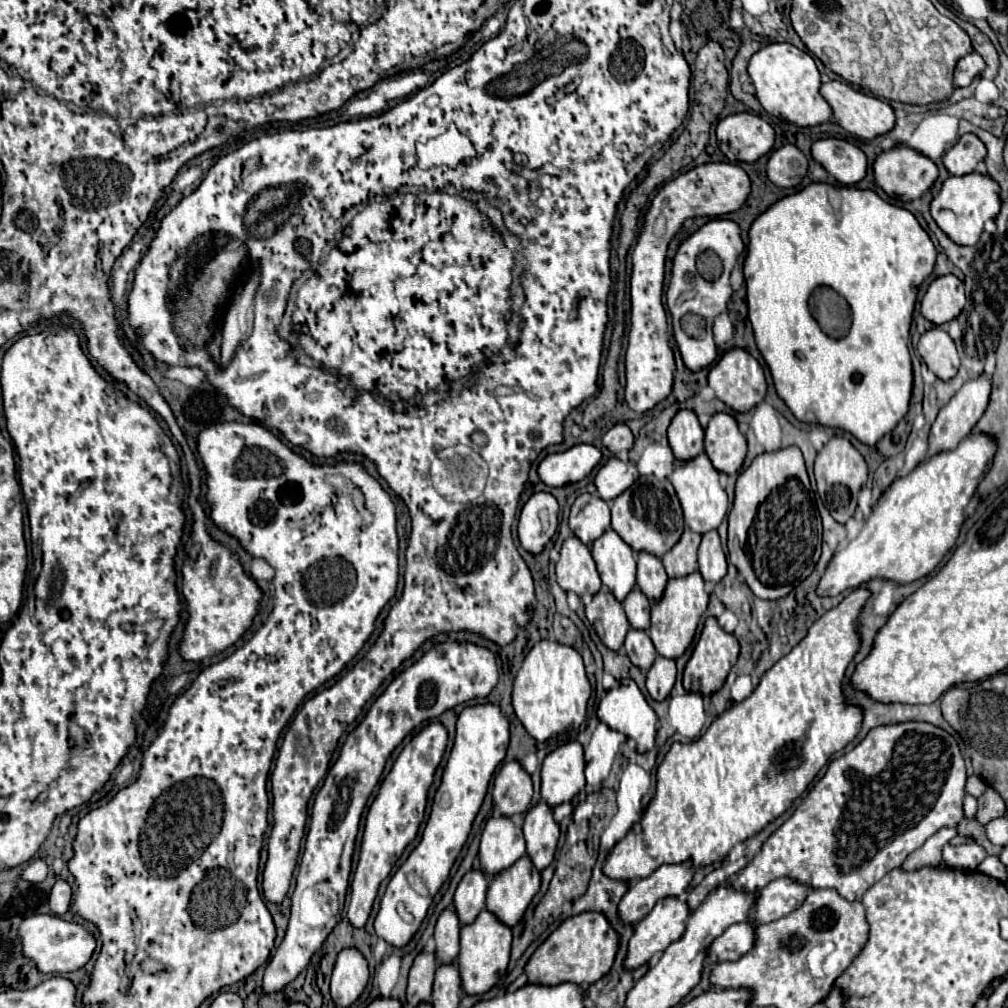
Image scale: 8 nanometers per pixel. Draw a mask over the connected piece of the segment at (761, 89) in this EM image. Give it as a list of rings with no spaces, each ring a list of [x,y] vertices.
[[[770,43],[752,55],[748,73],[756,87],[756,97],[760,105],[770,115],[780,115],[798,127],[816,127],[832,119],[830,105],[818,93],[820,71],[810,53],[790,43]]]

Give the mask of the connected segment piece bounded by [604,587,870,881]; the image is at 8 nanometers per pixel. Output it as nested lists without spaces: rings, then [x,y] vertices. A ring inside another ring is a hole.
[[[854,589],[840,605],[814,621],[806,637],[762,675],[748,699],[730,705],[718,715],[700,739],[692,743],[672,743],[658,767],[658,787],[644,819],[614,845],[606,859],[604,873],[608,877],[634,881],[636,877],[652,875],[652,871],[664,863],[692,859],[694,867],[698,867],[724,859],[736,843],[756,835],[770,821],[780,817],[812,783],[828,759],[858,735],[862,727],[862,709],[846,703],[842,681],[846,667],[860,649],[858,617],[868,597],[868,589]]]

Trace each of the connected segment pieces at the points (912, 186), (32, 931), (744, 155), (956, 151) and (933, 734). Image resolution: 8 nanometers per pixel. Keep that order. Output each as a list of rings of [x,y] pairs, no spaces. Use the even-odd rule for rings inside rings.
[[[896,147],[878,155],[874,177],[888,197],[908,203],[922,197],[934,185],[938,167],[910,147]]]
[[[32,915],[18,927],[24,957],[32,959],[40,973],[70,973],[82,969],[96,947],[96,939],[78,923],[62,921],[58,915]]]
[[[736,113],[718,121],[716,137],[722,153],[734,161],[754,163],[774,147],[776,133],[752,113]]]
[[[966,133],[960,137],[960,141],[944,155],[942,163],[948,169],[950,175],[968,175],[974,173],[976,165],[986,157],[984,143],[972,135]]]
[[[900,723],[900,725],[880,725],[876,729],[872,729],[852,751],[848,751],[846,755],[834,759],[830,765],[828,765],[828,771],[826,775],[814,785],[814,789],[808,793],[808,797],[802,799],[802,803],[796,807],[796,811],[792,813],[792,817],[778,829],[774,831],[768,841],[764,843],[762,851],[742,869],[742,873],[732,879],[732,885],[734,887],[744,887],[748,891],[756,891],[756,889],[762,889],[766,887],[770,881],[774,879],[780,879],[780,877],[792,877],[800,883],[806,883],[814,889],[826,889],[826,887],[832,887],[836,889],[844,899],[848,901],[860,901],[862,895],[868,891],[868,887],[872,887],[876,881],[880,881],[888,871],[900,867],[904,863],[904,859],[916,851],[918,847],[924,845],[924,841],[928,837],[932,837],[938,829],[942,827],[956,827],[962,817],[964,817],[964,809],[962,809],[962,801],[964,801],[964,785],[966,785],[966,767],[964,767],[964,759],[962,759],[962,753],[960,753],[960,747],[956,743],[956,739],[946,733],[944,729],[940,727],[934,727],[930,723]]]

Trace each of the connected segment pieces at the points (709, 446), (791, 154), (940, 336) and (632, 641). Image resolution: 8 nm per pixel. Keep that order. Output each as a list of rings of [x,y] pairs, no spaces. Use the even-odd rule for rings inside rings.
[[[716,413],[706,429],[704,449],[714,469],[726,475],[736,473],[746,457],[746,439],[738,431],[734,417],[728,413]]]
[[[784,145],[776,149],[766,165],[768,179],[782,189],[798,187],[808,171],[808,159],[796,145]]]
[[[934,327],[934,329],[926,331],[920,337],[916,349],[922,355],[922,359],[928,365],[928,369],[938,379],[950,381],[958,373],[960,359],[958,359],[956,345],[950,339],[950,335],[946,331],[942,331],[940,327]]]
[[[630,629],[624,641],[624,649],[626,655],[630,657],[630,661],[640,667],[640,671],[648,671],[656,659],[656,649],[652,647],[652,639],[648,639],[646,631],[636,631]]]

